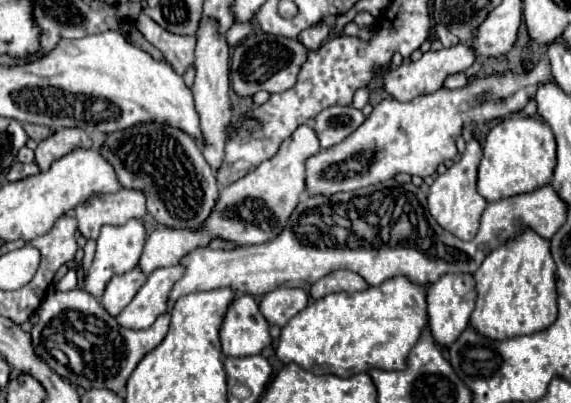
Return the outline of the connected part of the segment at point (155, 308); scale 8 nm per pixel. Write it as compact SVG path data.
M181 266L171 268L157 268L149 274L149 280L145 286L137 292L137 296L131 300L127 308L115 320L123 328L131 330L143 330L149 328L159 314L167 310L167 296L173 288L173 284L183 276Z

